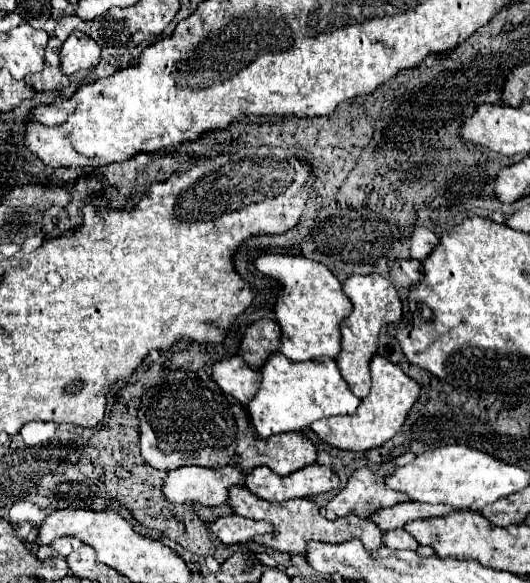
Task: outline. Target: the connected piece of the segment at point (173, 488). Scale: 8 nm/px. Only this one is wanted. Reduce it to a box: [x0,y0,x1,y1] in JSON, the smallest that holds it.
[164,465,246,507]

